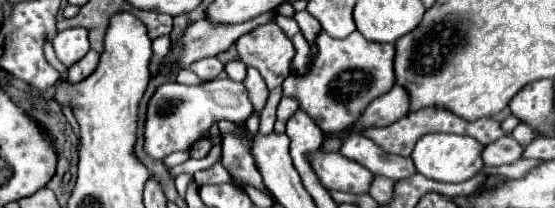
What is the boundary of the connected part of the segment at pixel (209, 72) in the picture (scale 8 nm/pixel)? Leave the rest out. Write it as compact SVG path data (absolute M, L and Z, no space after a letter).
M217 57L203 58L189 66L191 72L195 72L201 80L210 81L215 79L223 70L224 66Z

